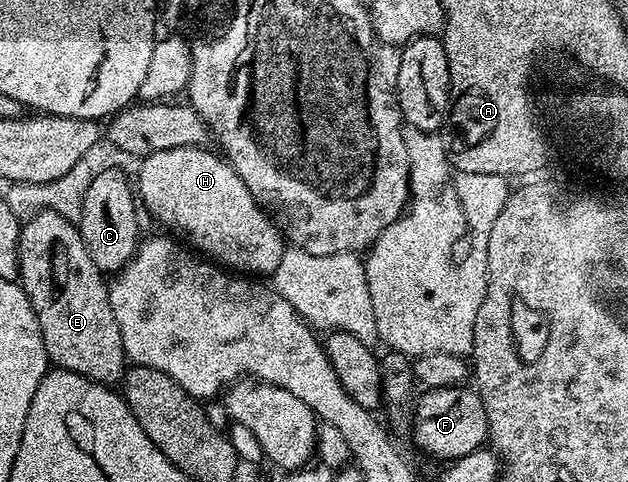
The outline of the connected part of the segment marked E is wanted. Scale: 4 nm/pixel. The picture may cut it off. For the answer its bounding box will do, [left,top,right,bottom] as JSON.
[18,209,126,386]

